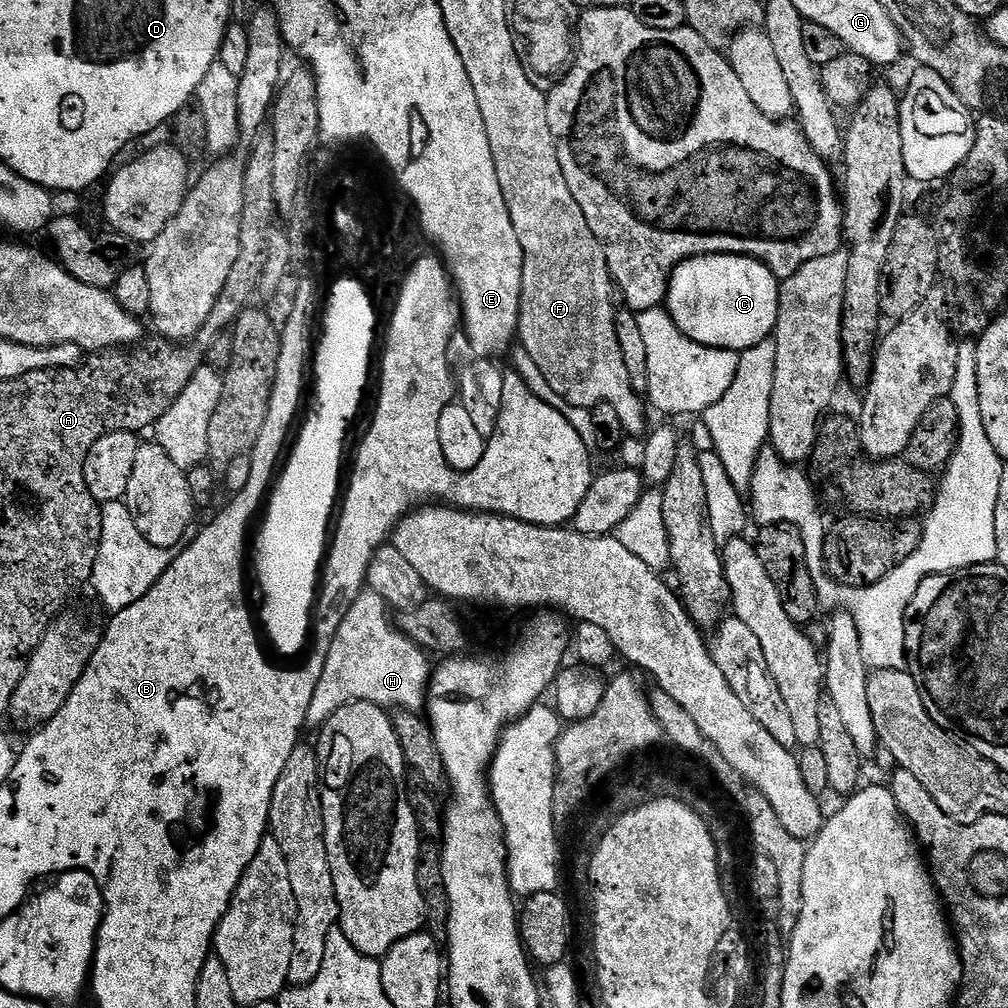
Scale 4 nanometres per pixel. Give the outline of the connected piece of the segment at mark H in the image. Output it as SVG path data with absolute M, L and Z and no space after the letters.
M371 590L362 591L358 594L358 598L354 598L354 602L346 614L346 618L342 618L342 626L338 626L338 634L334 634L334 642L330 642L330 654L326 654L326 666L322 666L322 678L318 678L318 687L314 689L314 698L310 698L310 710L308 711L309 725L314 726L316 724L315 726L322 726L339 708L347 704L357 704L359 700L377 704L378 707L385 710L408 709L419 713L425 707L428 681L434 671L433 665L431 663L428 665L428 660L430 660L429 653L425 652L423 648L418 647L410 638L406 638L406 634L401 632L399 627L394 623L393 617L391 620L388 615L390 615L388 604L379 594L374 594Z

